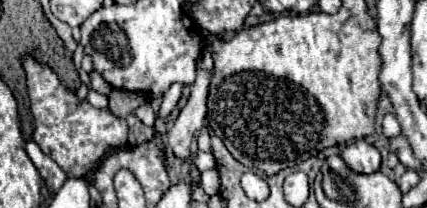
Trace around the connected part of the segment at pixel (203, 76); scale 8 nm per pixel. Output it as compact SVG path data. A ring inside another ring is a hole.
M196 70L196 80L190 90L190 98L186 106L182 108L178 120L174 122L172 130L168 132L168 144L172 152L178 158L186 158L190 154L190 140L194 138L194 132L206 128L206 98L208 98L208 86L210 86L212 72L210 70Z

